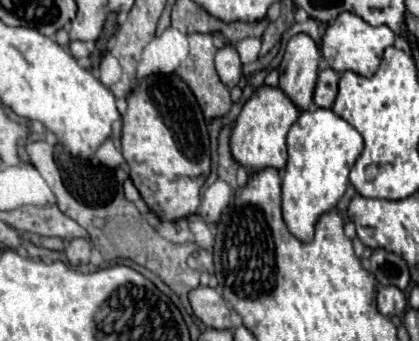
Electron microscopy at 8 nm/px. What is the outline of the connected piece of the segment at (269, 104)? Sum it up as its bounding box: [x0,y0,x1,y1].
[230,85,300,171]

